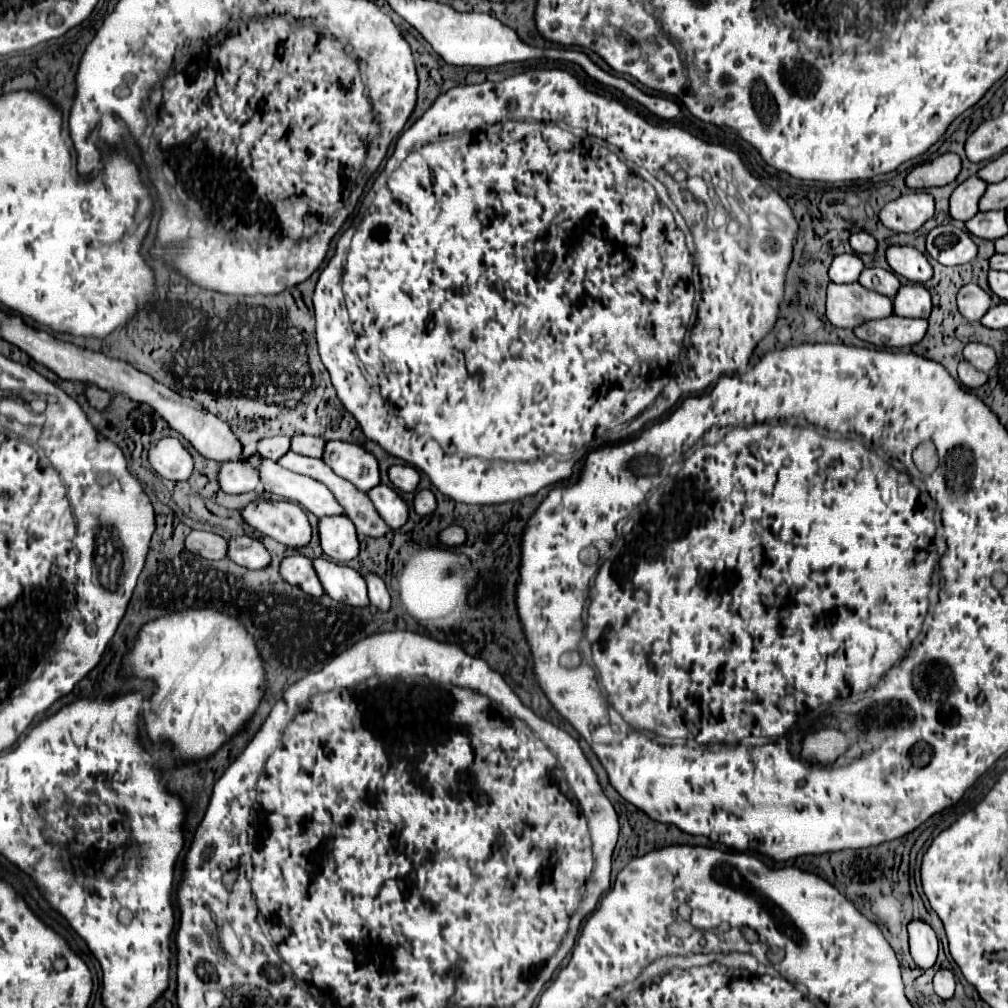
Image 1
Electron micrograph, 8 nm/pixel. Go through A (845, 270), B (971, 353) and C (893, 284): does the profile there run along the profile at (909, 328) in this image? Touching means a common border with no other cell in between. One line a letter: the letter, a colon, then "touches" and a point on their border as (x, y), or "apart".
A: apart
B: apart
C: apart

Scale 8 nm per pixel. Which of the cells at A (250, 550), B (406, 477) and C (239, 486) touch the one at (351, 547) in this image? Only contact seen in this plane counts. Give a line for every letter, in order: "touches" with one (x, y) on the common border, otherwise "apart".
A: apart
B: apart
C: apart

